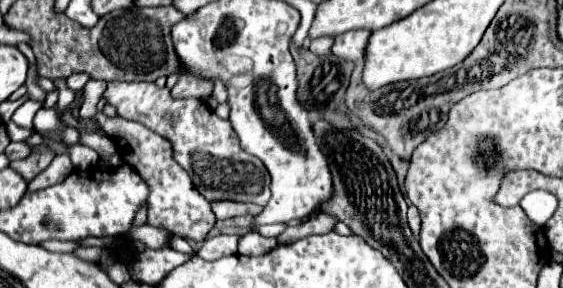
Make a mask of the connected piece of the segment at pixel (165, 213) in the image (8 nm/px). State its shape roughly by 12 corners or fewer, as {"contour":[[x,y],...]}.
{"contour":[[102,81],[84,85],[94,117],[148,183],[148,219],[204,241],[216,217],[176,165],[170,141],[98,113]]}

